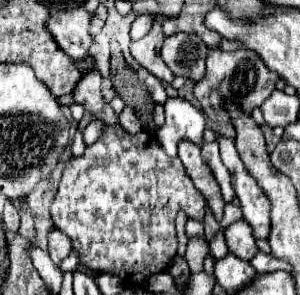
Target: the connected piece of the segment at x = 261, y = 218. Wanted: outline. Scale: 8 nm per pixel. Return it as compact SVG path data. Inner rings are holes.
M218 134L216 142L220 146L222 162L232 174L232 186L236 190L240 204L242 204L244 220L252 226L254 238L268 238L270 202L268 202L264 190L260 190L260 184L252 178L252 174L244 166L234 140L224 134Z

